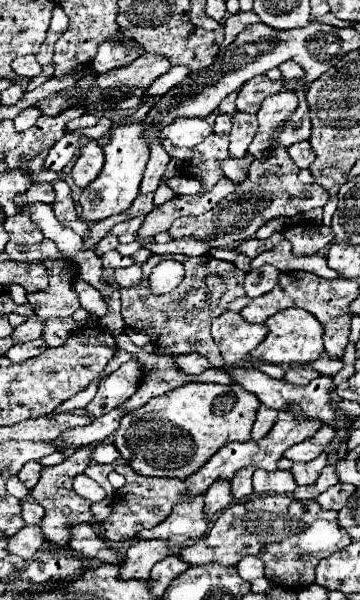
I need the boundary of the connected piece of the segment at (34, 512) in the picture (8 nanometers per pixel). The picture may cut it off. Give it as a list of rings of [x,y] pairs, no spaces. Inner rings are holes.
[[[23,501],[23,519],[25,523],[33,523],[33,525],[39,525],[43,521],[43,515],[45,515],[45,509],[35,503],[35,501]]]

